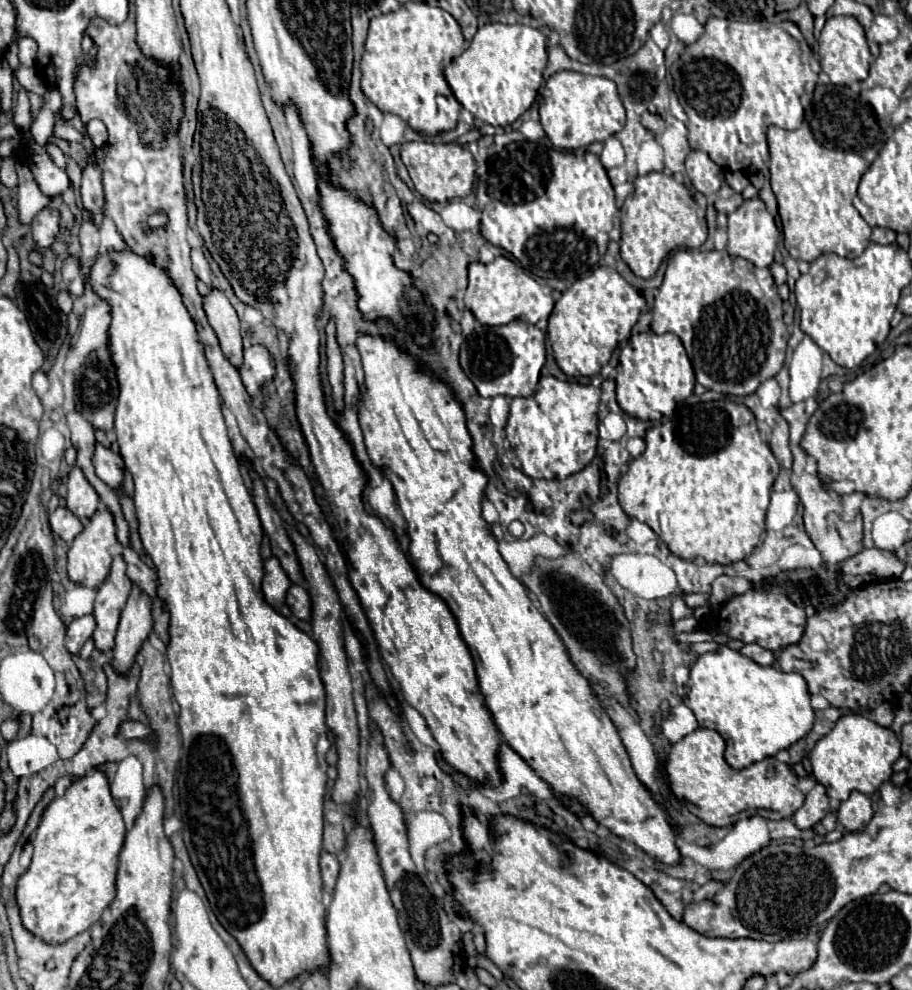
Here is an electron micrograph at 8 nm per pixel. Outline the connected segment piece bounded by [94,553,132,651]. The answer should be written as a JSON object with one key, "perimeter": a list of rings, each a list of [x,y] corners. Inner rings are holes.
{"perimeter":[[[118,553],[112,561],[112,571],[108,579],[102,583],[102,587],[96,593],[94,601],[94,643],[100,651],[110,651],[114,647],[114,637],[120,621],[120,611],[126,605],[126,599],[130,595],[132,581],[126,579],[126,561]]]}

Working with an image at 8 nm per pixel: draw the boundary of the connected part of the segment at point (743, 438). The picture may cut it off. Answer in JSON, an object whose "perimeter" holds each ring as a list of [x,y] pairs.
{"perimeter":[[[728,399],[682,405],[672,419],[650,427],[644,441],[646,451],[630,461],[628,471],[618,481],[618,501],[624,513],[652,527],[680,559],[694,561],[702,557],[720,565],[734,565],[746,559],[764,533],[770,489],[780,471],[774,453],[758,435],[752,411]]]}

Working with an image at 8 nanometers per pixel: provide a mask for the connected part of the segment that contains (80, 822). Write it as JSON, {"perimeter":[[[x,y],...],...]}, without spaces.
{"perimeter":[[[100,769],[76,779],[62,797],[50,801],[36,829],[32,863],[16,889],[24,927],[46,943],[64,943],[96,923],[116,893],[116,859],[124,835],[122,813]]]}

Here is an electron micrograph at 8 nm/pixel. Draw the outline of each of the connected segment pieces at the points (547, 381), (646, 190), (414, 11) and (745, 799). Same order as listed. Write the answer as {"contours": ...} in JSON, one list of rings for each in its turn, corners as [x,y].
{"contours":[[[[552,375],[540,377],[534,395],[516,397],[510,403],[506,437],[522,463],[522,471],[534,479],[566,479],[584,469],[596,455],[600,389],[560,381]]],[[[648,173],[644,177],[636,177],[634,193],[624,201],[621,208],[620,255],[632,273],[642,279],[654,277],[662,259],[672,249],[696,249],[708,237],[705,218],[707,203],[695,203],[690,191],[666,173]]],[[[424,1],[404,3],[398,11],[370,19],[366,51],[360,61],[361,89],[384,113],[402,117],[414,131],[438,135],[456,127],[462,105],[444,79],[445,66],[468,47],[456,19]]],[[[696,729],[690,735],[682,737],[678,743],[672,745],[668,759],[666,759],[666,775],[672,793],[680,801],[688,801],[695,806],[696,816],[710,826],[724,827],[733,824],[743,815],[746,809],[770,809],[778,811],[782,817],[792,817],[804,803],[804,793],[798,789],[798,777],[786,763],[780,763],[776,757],[766,757],[758,763],[752,763],[746,769],[732,769],[724,761],[724,739],[718,731],[712,729]]]]}

